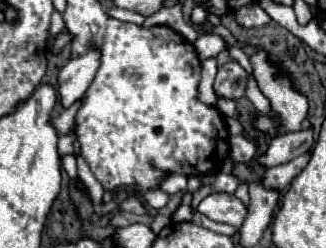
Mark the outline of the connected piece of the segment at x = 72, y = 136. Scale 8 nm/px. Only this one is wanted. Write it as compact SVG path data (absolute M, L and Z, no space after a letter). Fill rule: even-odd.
M70 129L68 135L60 135L60 139L58 139L58 153L60 155L74 153L74 141L76 141L76 133L72 129Z

